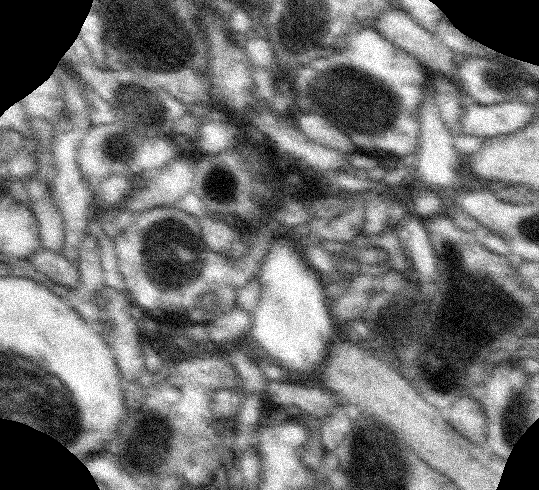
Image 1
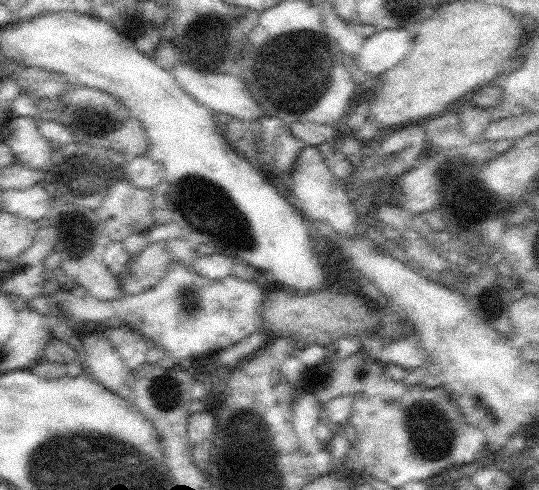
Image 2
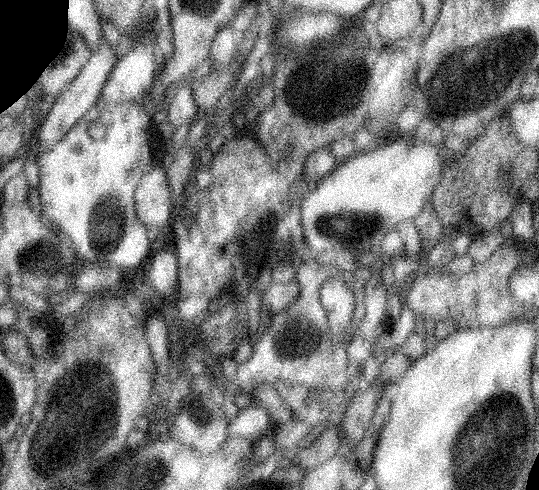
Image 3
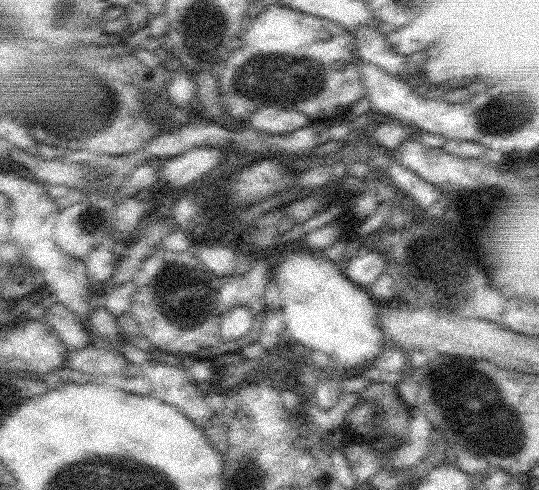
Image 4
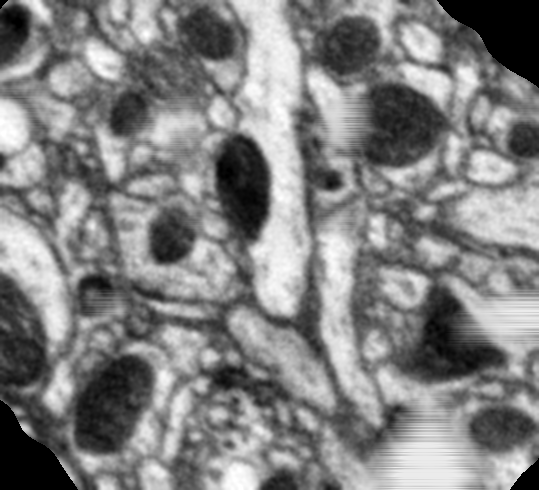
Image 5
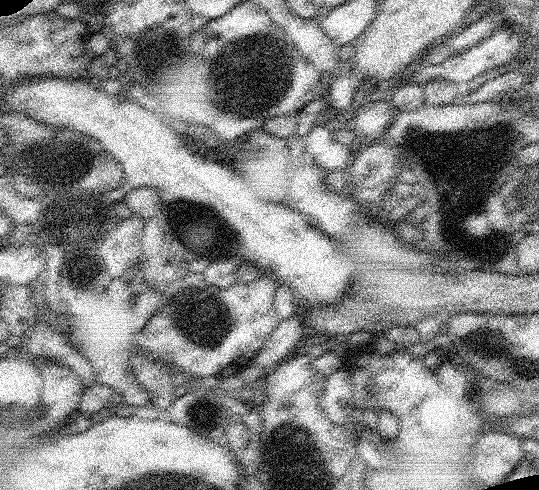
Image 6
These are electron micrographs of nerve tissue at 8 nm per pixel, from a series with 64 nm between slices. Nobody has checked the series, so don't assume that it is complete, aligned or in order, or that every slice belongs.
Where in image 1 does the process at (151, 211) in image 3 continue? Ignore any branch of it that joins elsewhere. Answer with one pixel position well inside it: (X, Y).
(316, 129)

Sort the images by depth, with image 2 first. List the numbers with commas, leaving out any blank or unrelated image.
2, 5, 6, 1, 4, 3

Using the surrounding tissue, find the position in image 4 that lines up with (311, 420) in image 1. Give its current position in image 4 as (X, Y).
(383, 384)

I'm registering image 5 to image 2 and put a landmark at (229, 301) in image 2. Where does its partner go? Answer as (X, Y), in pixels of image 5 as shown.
(203, 263)

